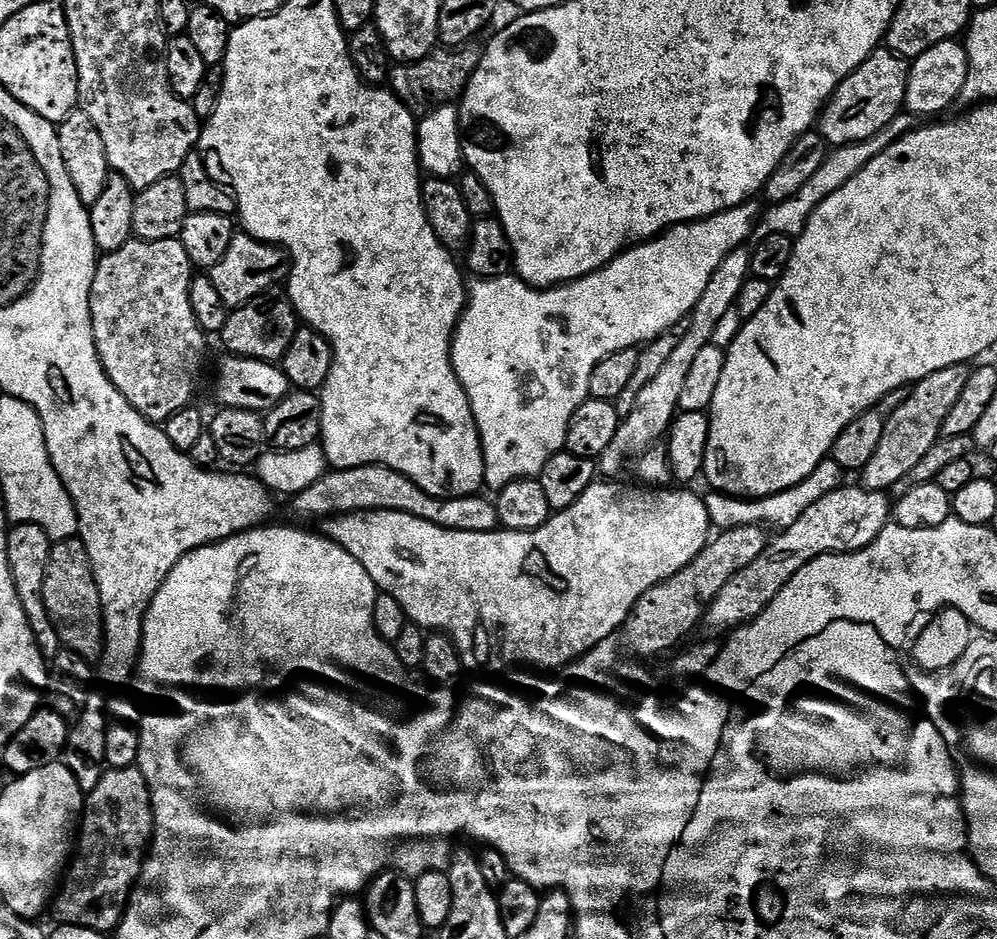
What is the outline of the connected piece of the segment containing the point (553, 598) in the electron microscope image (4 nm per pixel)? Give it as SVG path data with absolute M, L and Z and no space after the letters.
M597 482L591 484L566 510L549 516L548 521L529 532L509 532L497 530L494 532L463 532L450 530L438 526L434 522L426 522L414 514L395 512L394 510L366 510L365 512L347 512L345 516L329 516L323 521L323 535L341 544L350 555L370 574L377 589L389 592L398 602L402 602L402 610L406 610L409 621L419 624L425 630L447 632L458 646L458 654L462 658L465 669L472 672L500 672L511 664L541 664L544 668L560 668L563 664L571 665L598 646L604 640L611 640L623 629L628 615L634 610L638 598L646 594L654 586L658 586L666 578L678 574L682 566L686 566L702 549L707 546L710 539L710 525L708 511L703 499L692 492L687 492L684 486L639 486L640 488L627 488L620 482Z

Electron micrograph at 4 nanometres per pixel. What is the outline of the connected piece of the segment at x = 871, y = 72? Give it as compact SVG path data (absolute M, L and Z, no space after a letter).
M881 46L851 72L834 90L832 97L824 106L824 111L818 117L818 131L829 145L843 146L857 144L874 134L878 134L896 116L905 111L904 99L908 85L908 70L910 64L905 57L891 52L886 46Z

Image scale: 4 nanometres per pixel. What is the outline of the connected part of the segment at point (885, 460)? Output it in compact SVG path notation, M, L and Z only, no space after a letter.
M955 364L946 370L938 370L926 378L922 378L917 384L911 385L910 398L906 398L906 402L902 402L902 406L898 406L898 410L894 410L894 414L890 414L890 418L886 422L886 434L882 434L882 442L878 442L878 450L874 450L874 458L870 458L870 462L866 462L862 473L863 487L870 492L887 493L889 490L895 489L896 484L902 482L902 478L906 478L906 474L910 474L910 470L914 470L914 465L923 458L926 450L930 450L930 446L934 446L936 441L941 439L946 414L950 414L950 410L954 410L954 402L958 402L962 390L966 390L969 375L968 364Z

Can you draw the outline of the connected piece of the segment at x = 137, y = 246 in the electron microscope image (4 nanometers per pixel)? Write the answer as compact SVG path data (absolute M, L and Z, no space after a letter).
M135 238L126 242L113 252L105 252L99 257L92 293L90 294L90 310L92 311L92 325L94 326L94 342L100 355L102 366L114 382L117 390L124 395L143 414L147 420L154 424L163 425L178 410L189 407L196 396L196 387L200 384L200 375L204 372L204 359L208 356L209 337L200 329L198 318L194 318L194 306L190 306L190 286L194 275L194 265L190 262L190 254L186 254L186 246L182 246L180 239L174 240L137 240Z

